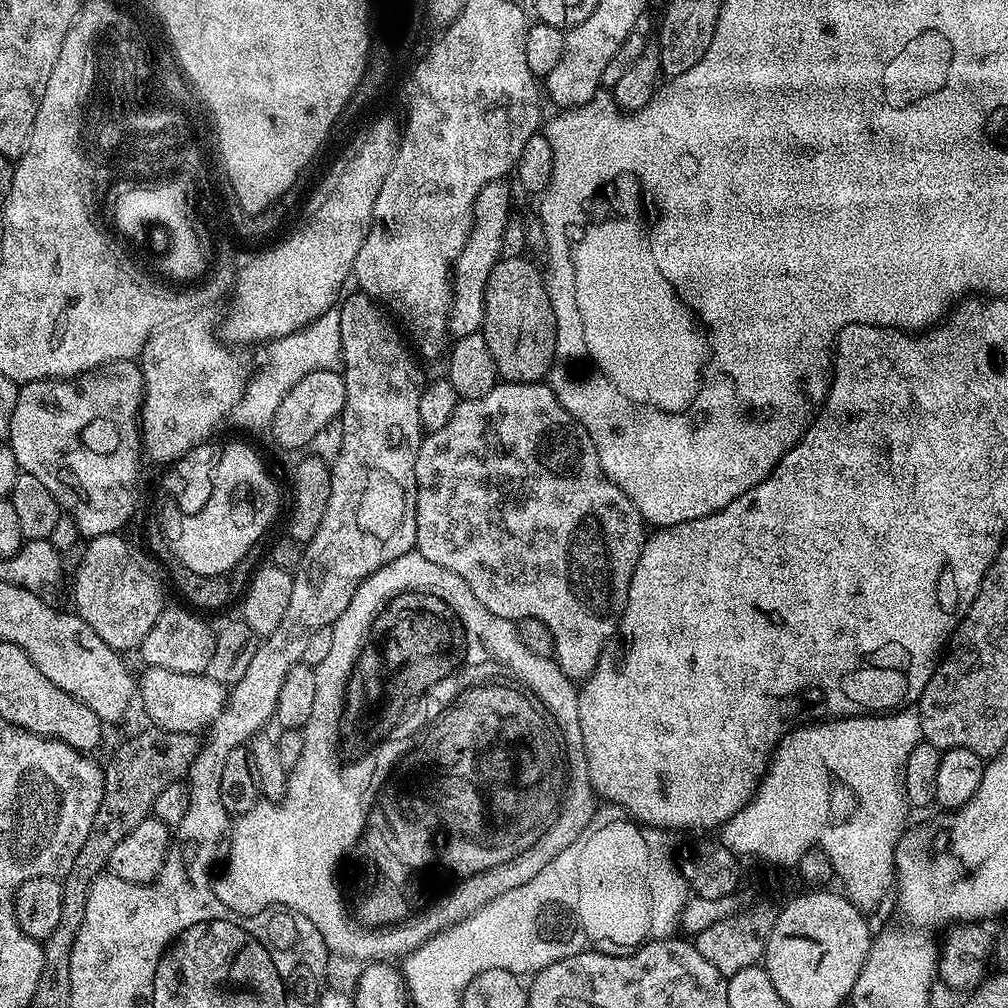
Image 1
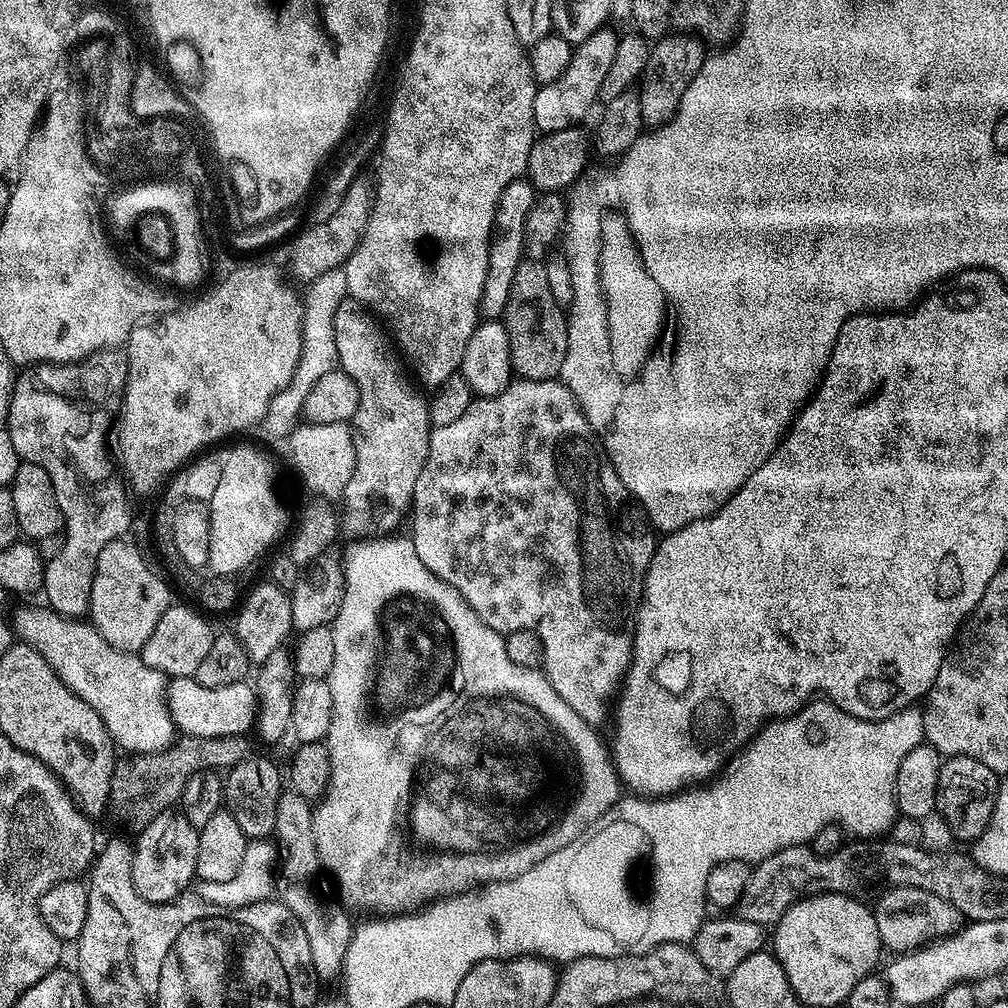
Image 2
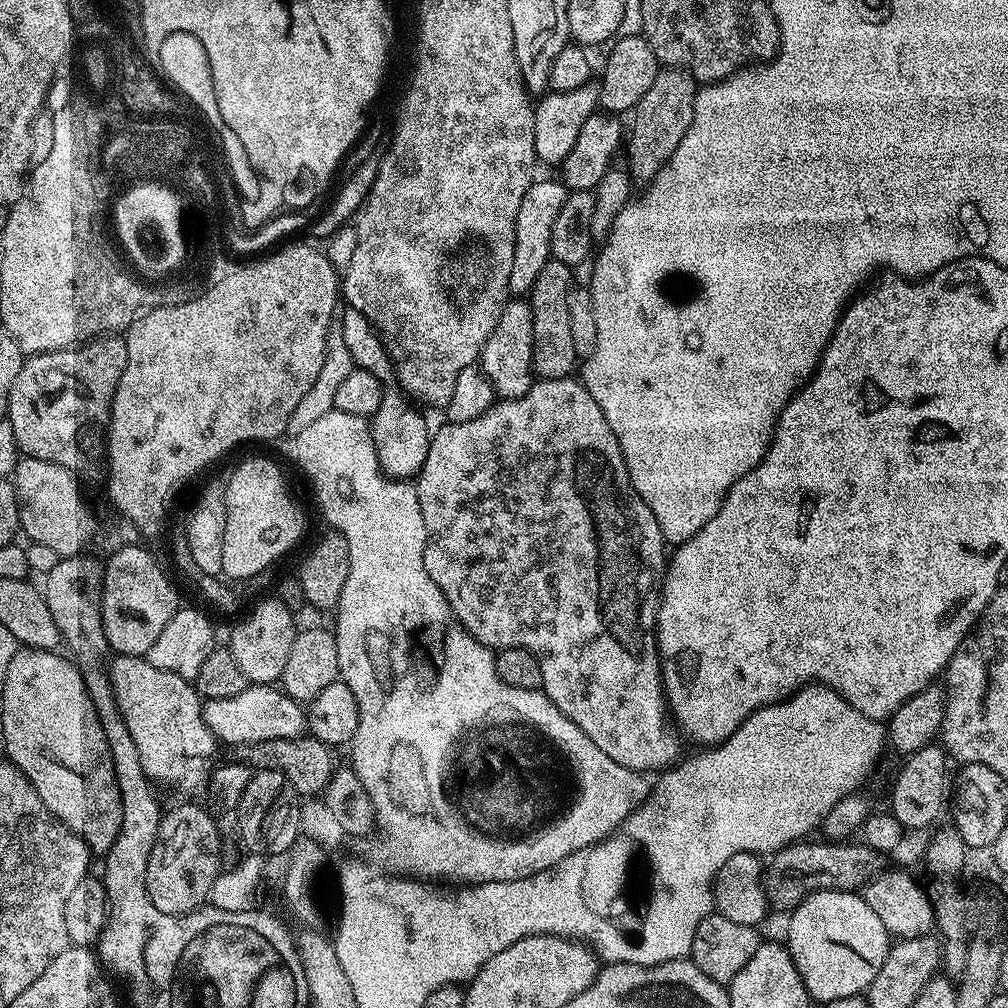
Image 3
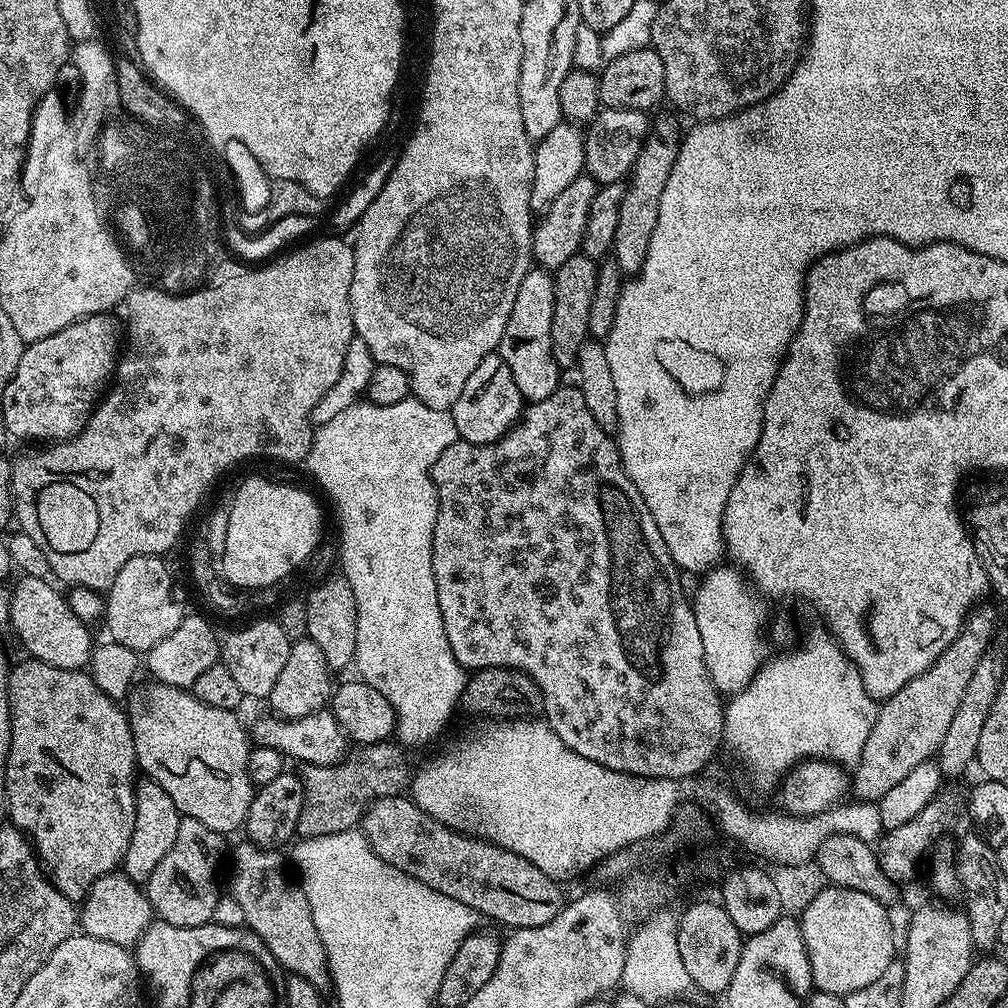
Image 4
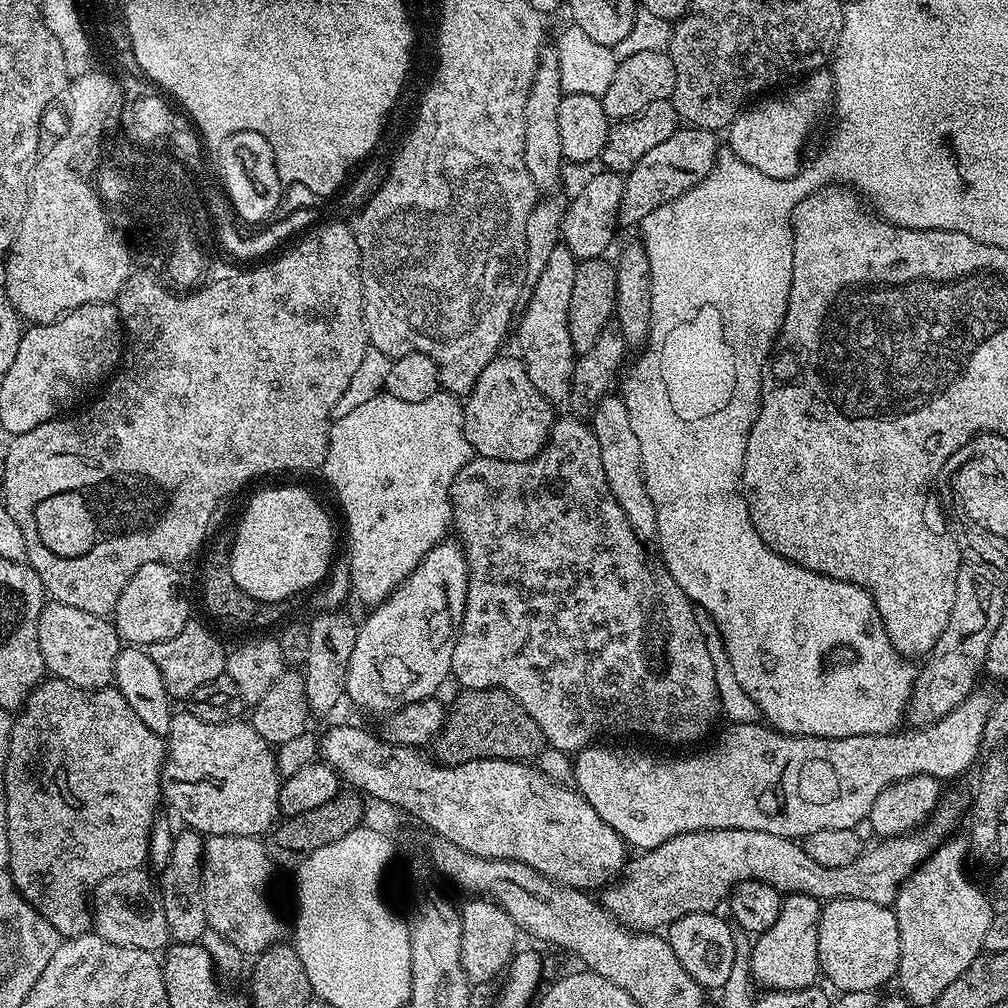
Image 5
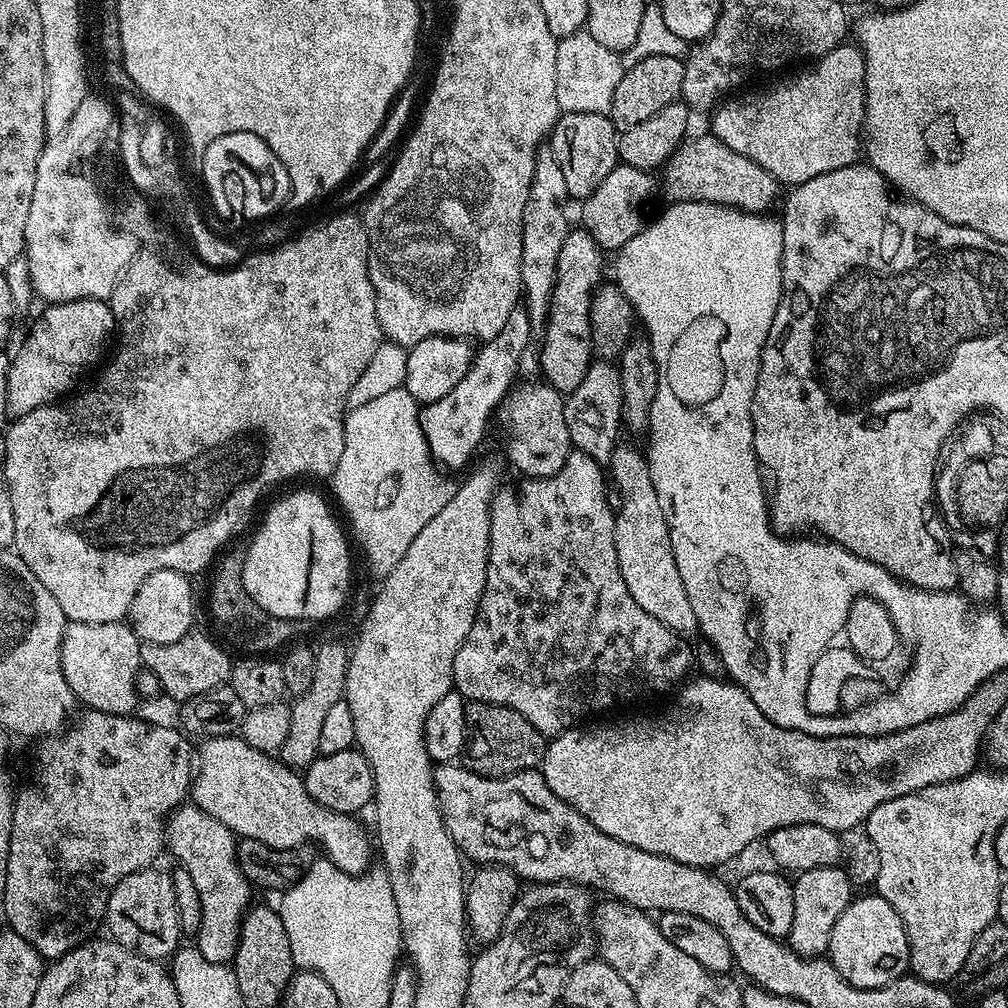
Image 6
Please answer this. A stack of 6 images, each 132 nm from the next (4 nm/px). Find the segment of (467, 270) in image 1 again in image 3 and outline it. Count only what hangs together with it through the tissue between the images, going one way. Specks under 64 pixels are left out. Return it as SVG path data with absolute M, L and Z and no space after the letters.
M537 179L522 197L522 206L518 206L518 218L516 219L514 270L510 270L510 286L508 287L513 297L524 298L529 295L538 274L542 274L542 266L546 266L546 262L551 257L550 230L554 230L554 222L557 221L562 206L566 206L569 191L559 179Z

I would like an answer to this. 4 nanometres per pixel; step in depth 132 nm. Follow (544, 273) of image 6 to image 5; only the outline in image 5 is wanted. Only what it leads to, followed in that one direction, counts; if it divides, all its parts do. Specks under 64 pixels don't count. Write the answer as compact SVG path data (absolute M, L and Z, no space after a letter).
M545 47L540 54L540 67L534 74L530 94L526 98L526 170L530 173L530 178L534 178L534 186L538 190L555 189L552 187L560 180L560 167L565 167L566 164L558 134L558 102L562 102L564 93L559 80L558 54L555 47Z

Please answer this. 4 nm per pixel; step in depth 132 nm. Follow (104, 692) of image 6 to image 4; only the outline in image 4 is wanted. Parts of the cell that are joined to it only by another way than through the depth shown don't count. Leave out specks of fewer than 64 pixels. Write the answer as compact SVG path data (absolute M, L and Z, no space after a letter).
M21 575L20 581L11 585L10 591L10 614L8 615L8 624L10 628L16 631L16 636L20 639L20 644L25 648L27 655L34 660L41 660L50 666L58 666L62 670L84 670L87 669L88 659L92 657L94 639L89 625L70 610L65 593L55 583L43 580L42 578L30 578Z

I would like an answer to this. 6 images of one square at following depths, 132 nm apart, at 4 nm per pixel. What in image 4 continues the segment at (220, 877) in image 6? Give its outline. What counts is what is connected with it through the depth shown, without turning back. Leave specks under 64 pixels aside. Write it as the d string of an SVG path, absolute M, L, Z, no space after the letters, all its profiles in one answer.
M251 842L243 843L237 846L236 853L232 856L233 880L230 895L234 898L234 902L238 902L238 907L242 910L244 924L254 934L258 934L262 942L266 942L270 954L274 954L274 958L285 973L306 978L306 982L310 982L318 990L327 989L330 984L330 973L326 946L318 935L318 928L314 926L314 918L310 914L310 902L306 902L303 888L299 883L292 881L291 884L284 877L284 860L280 857L279 851L260 848Z

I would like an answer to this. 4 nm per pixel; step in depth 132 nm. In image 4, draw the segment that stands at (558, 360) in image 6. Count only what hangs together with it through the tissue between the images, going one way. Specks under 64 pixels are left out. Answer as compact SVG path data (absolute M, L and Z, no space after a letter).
M539 266L528 269L526 278L522 278L522 286L518 286L518 298L514 298L514 310L510 310L510 318L506 322L506 330L502 330L502 338L498 354L510 366L510 375L518 385L528 404L542 402L542 398L550 398L556 388L561 387L562 370L554 362L554 350L550 338L550 322L554 322L554 282L553 273Z

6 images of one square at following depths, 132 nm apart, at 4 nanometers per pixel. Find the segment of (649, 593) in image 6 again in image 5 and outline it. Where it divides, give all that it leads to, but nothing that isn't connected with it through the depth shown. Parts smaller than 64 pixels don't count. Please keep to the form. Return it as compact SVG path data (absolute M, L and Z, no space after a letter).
M616 394L606 395L593 408L591 416L590 427L595 438L598 439L603 473L606 475L611 493L622 506L627 520L637 535L642 538L653 537L656 533L657 514L650 496L645 492L639 441L634 435L634 430L631 429L630 416L626 411L624 400Z

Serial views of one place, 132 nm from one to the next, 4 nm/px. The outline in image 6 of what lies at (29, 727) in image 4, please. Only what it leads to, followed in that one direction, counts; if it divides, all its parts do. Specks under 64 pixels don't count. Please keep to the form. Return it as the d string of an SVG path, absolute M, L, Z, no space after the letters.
M84 710L81 713L80 717L79 715L75 717L76 725L74 720L71 726L65 727L55 736L45 736L37 743L40 744L36 748L37 772L32 776L32 784L26 785L21 792L19 789L15 793L12 806L10 850L6 862L6 890L2 894L4 916L8 919L7 927L22 938L26 938L48 962L64 956L78 945L85 943L95 933L92 931L99 924L101 927L105 923L108 899L114 886L118 886L122 878L157 863L156 855L160 851L163 853L166 848L166 821L181 804L189 799L194 775L194 744L179 727L167 728L164 724L147 724L144 720L136 720L135 715L119 716L91 710Z

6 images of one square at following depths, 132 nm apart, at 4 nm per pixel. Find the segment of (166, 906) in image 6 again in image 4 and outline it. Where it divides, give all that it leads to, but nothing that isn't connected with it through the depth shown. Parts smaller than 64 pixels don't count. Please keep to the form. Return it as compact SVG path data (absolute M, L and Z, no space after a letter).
M120 870L98 878L78 908L78 924L83 935L102 938L102 942L114 942L123 948L135 945L153 920L152 904L145 889Z

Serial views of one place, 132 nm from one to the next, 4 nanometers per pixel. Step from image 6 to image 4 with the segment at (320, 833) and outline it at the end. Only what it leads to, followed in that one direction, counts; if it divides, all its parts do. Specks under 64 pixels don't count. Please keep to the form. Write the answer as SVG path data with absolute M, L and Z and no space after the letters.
M155 682L149 685L148 697L130 707L139 771L170 794L181 817L194 818L221 834L243 829L254 795L248 776L250 732L246 724L244 728L236 712L198 702L191 691Z

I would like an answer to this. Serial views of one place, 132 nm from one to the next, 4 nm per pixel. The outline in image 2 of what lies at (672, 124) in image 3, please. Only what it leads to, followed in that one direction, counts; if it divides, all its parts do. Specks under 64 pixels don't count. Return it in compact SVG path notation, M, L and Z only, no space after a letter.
M676 30L659 37L651 45L644 74L638 81L642 114L649 125L662 125L676 113L678 102L682 102L682 94L686 94L686 86L690 86L694 74L702 70L706 55L704 47L705 41L700 36L684 30Z

